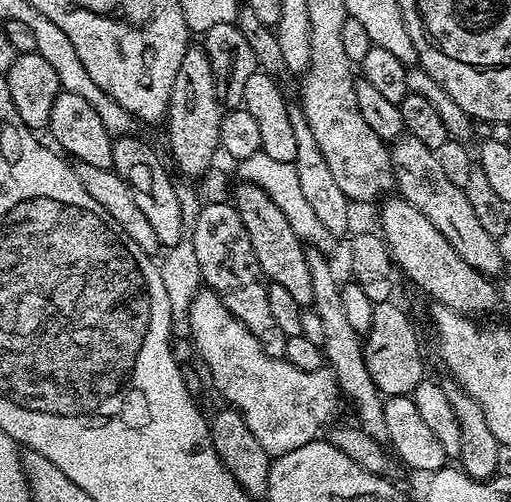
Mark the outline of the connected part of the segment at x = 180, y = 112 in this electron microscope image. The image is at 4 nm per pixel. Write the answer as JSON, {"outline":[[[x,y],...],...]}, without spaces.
{"outline":[[[188,46],[177,78],[173,81],[173,94],[169,94],[169,106],[165,117],[167,144],[175,164],[187,178],[199,178],[214,165],[215,152],[220,151],[219,131],[224,107],[217,98],[217,82],[213,82],[213,66],[209,66],[209,54],[202,46]]]}

